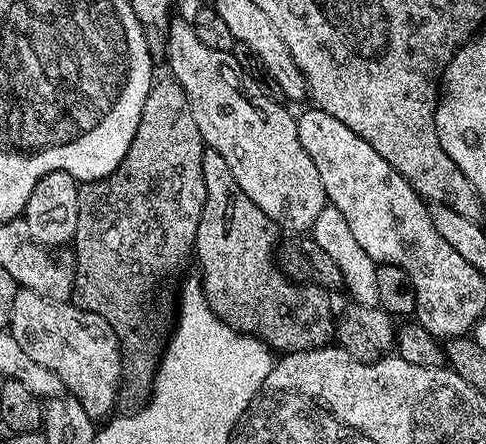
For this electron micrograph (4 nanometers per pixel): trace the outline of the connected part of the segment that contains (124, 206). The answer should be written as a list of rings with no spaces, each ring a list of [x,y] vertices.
[[[159,77],[147,89],[140,116],[140,124],[136,128],[136,136],[132,136],[132,144],[124,156],[124,160],[107,178],[101,178],[95,182],[87,182],[78,187],[78,215],[76,216],[76,232],[72,243],[72,261],[74,264],[74,292],[72,302],[79,311],[91,310],[94,314],[99,314],[108,325],[114,329],[114,334],[119,338],[122,356],[122,380],[118,388],[117,409],[122,412],[137,412],[145,410],[146,403],[151,401],[152,387],[154,384],[154,374],[160,368],[160,355],[164,349],[164,338],[158,335],[158,326],[154,323],[154,318],[146,309],[150,306],[150,293],[154,290],[154,285],[161,278],[166,278],[169,274],[174,274],[186,262],[186,257],[194,254],[194,241],[196,240],[196,228],[200,224],[200,216],[204,212],[206,204],[206,185],[204,184],[204,168],[202,167],[202,151],[204,143],[200,136],[200,128],[196,128],[196,120],[192,120],[192,108],[188,104],[188,96],[184,88],[174,81],[173,77]]]

